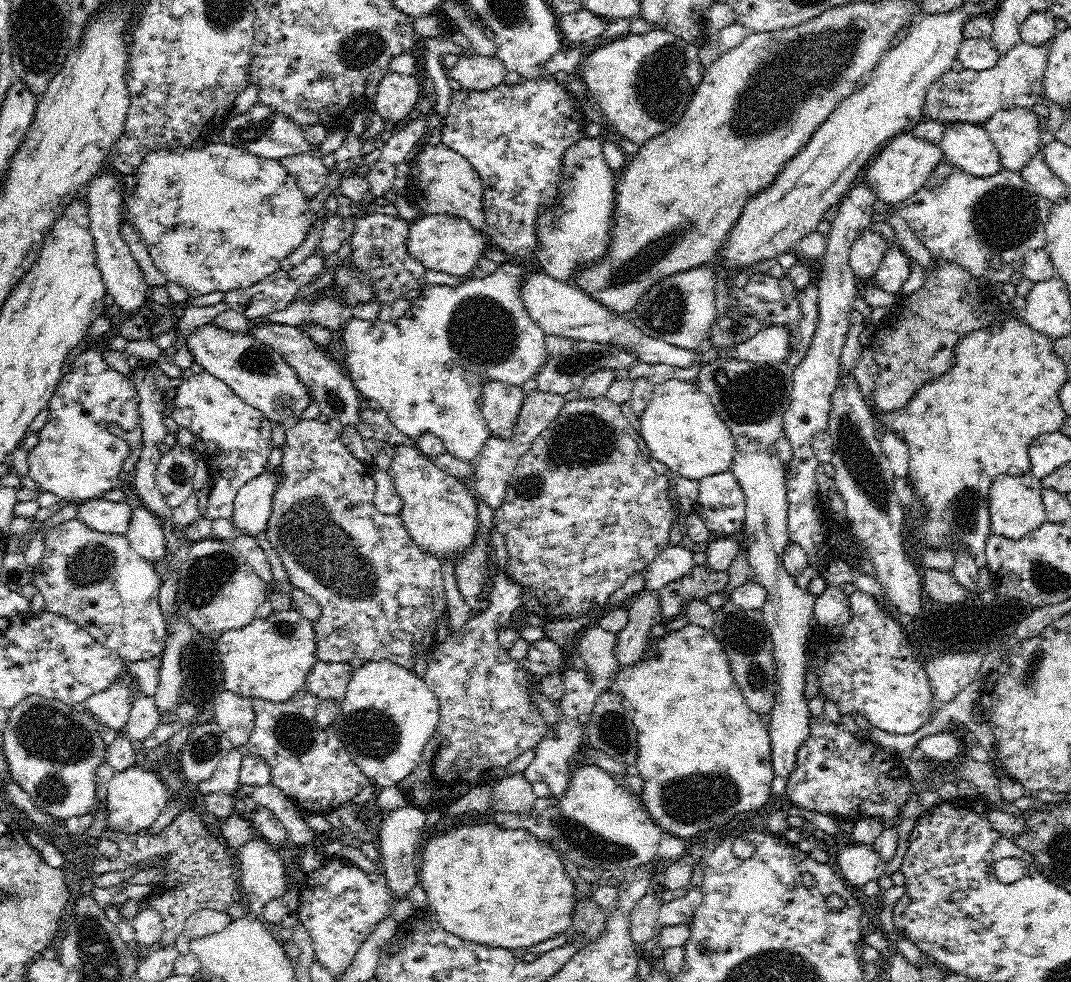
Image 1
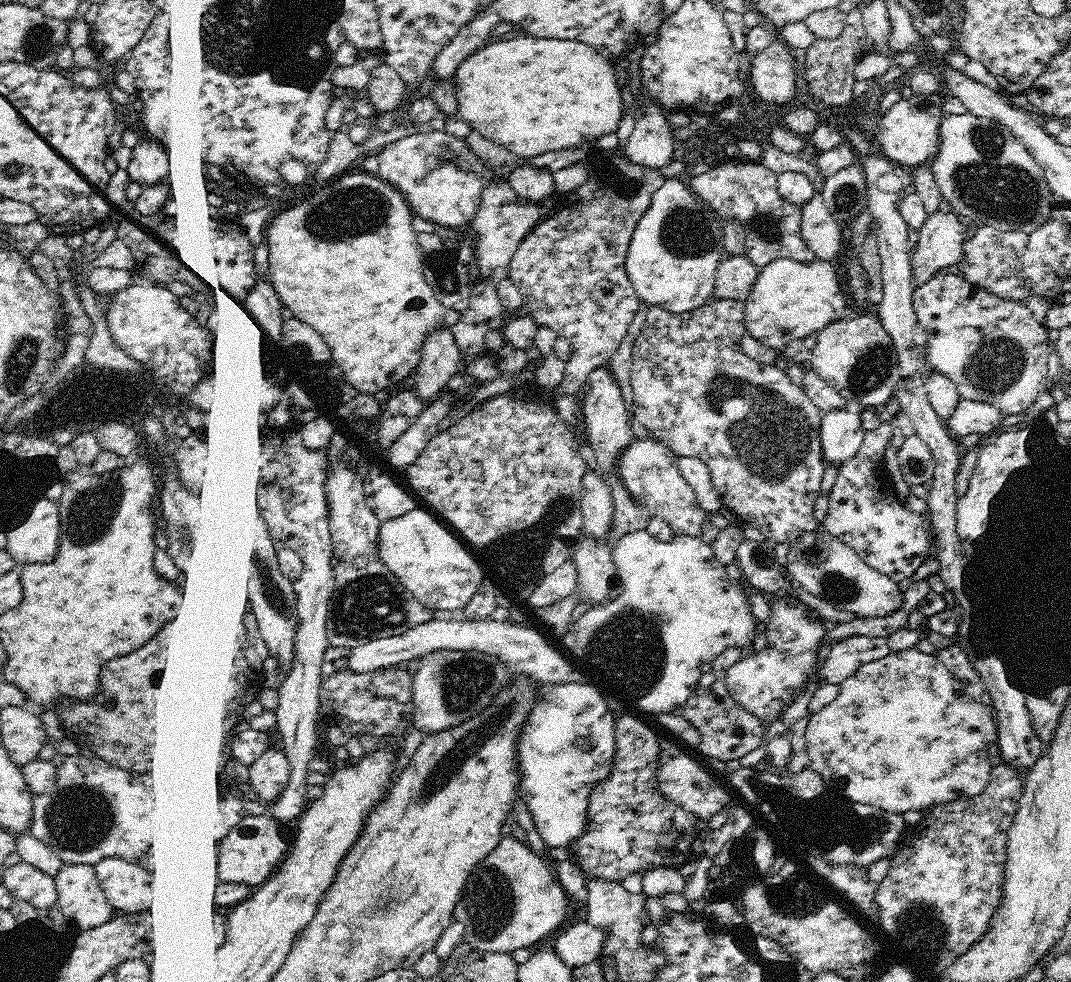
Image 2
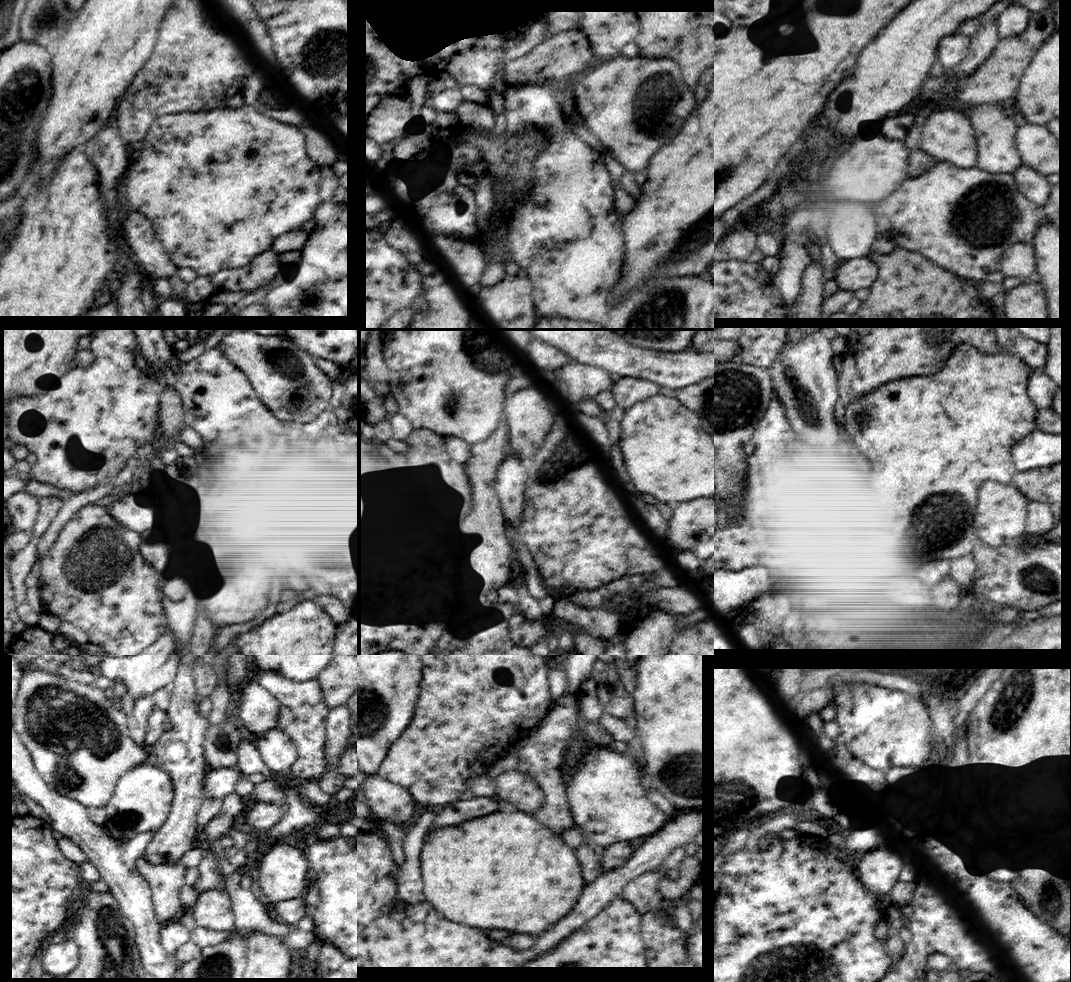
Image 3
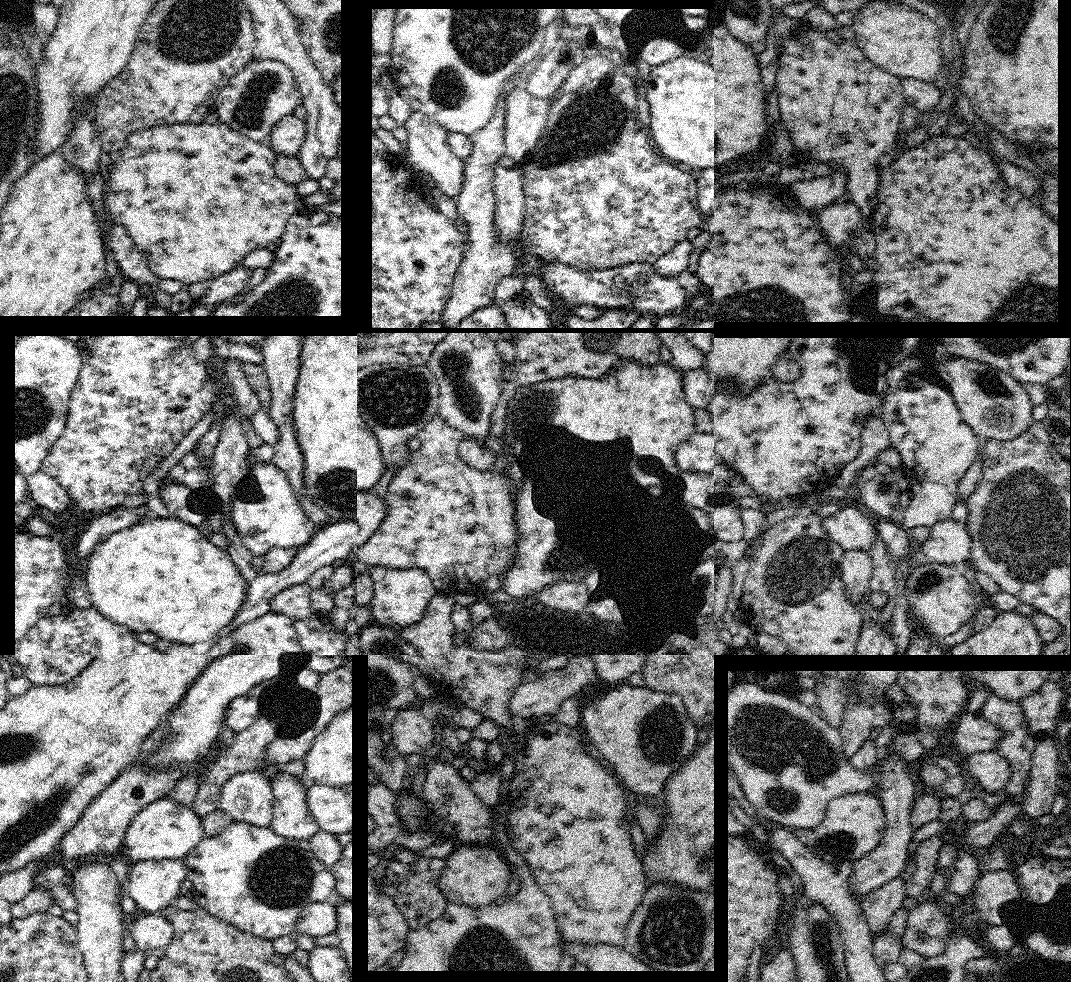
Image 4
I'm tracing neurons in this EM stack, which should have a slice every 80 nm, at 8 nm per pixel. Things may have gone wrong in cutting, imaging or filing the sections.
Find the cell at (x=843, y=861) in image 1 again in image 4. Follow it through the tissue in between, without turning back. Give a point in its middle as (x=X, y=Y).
(x=838, y=222)

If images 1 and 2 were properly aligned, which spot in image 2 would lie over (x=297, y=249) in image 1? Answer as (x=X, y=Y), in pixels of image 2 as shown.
(x=816, y=712)

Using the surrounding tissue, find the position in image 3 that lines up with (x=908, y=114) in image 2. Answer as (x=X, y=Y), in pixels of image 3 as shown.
(x=144, y=813)

